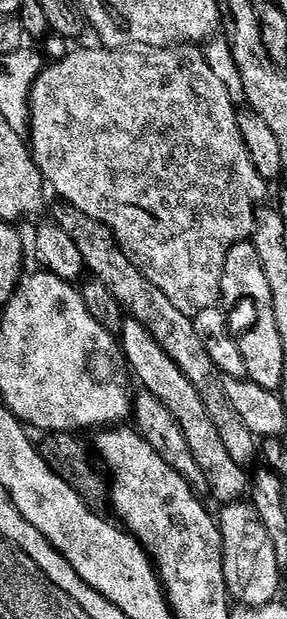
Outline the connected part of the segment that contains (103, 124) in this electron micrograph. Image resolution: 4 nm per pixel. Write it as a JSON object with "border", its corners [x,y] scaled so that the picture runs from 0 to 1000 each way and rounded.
{"border":[[[652,71],[530,74],[512,81],[394,82],[383,78],[328,74],[240,82],[213,97],[171,102],[111,134],[98,160],[94,205],[111,207],[105,250],[125,273],[153,286],[164,302],[209,315],[206,321],[244,334],[265,334],[390,375],[443,420],[505,446],[547,473],[571,477],[603,491],[617,506],[686,507],[725,498],[756,496],[770,483],[767,449],[780,444],[780,425],[794,407],[843,388],[864,368],[864,354],[892,336],[892,328],[920,317],[927,292],[885,275],[871,249],[843,229],[829,179],[808,170],[794,142],[739,118],[725,97],[693,84],[693,76]]]}

